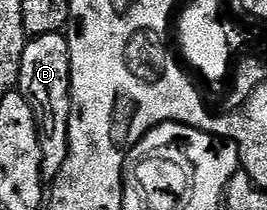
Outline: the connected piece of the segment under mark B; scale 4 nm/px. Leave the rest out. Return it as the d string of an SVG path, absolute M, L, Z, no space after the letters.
M62 33L31 38L21 57L19 92L32 106L38 123L38 142L41 149L41 177L45 184L53 184L63 169L70 144L68 123L70 122L71 63L69 38Z

